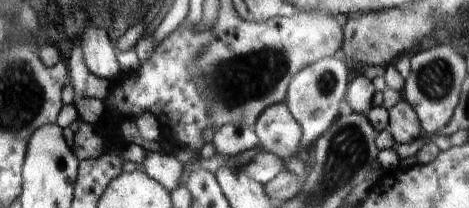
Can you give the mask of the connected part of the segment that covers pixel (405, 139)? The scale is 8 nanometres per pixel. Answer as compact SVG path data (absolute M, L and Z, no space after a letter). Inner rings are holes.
M401 98L389 112L391 112L389 132L397 144L409 144L423 134L423 128L419 124L419 116L415 114L413 106L407 104L407 100Z

